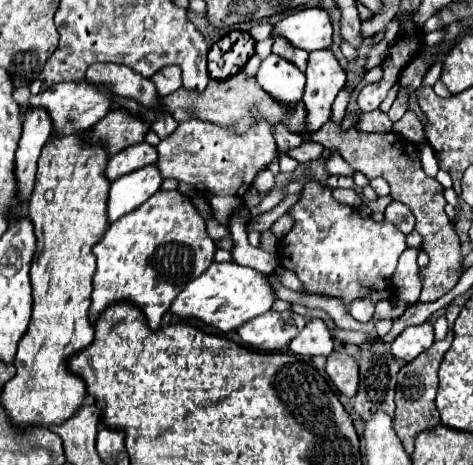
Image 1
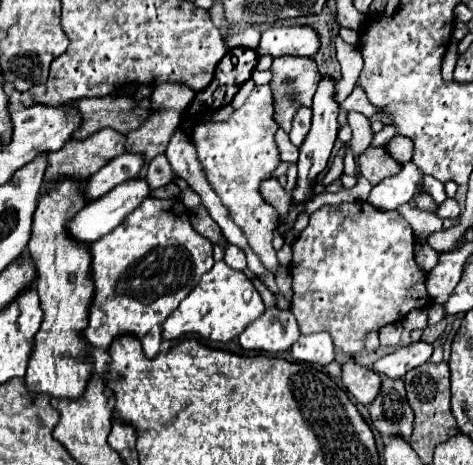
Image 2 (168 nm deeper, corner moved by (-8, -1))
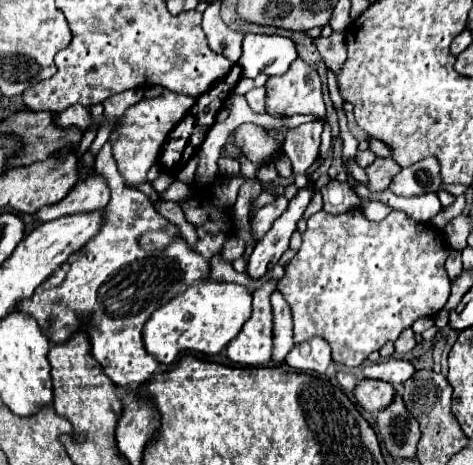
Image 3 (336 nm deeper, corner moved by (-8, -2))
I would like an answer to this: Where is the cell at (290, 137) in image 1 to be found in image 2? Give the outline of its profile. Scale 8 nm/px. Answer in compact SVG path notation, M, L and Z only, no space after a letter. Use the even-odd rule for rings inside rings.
M276 57L272 63L274 79L282 79L280 91L274 91L274 119L290 133L290 123L298 105L312 105L312 95L316 93L316 85L320 81L320 73L314 59L308 57Z

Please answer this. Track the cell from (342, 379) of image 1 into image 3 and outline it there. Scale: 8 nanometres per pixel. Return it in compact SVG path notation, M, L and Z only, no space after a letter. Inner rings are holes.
M362 378L354 390L354 396L356 396L356 402L368 410L368 412L374 412L374 410L384 410L392 400L394 400L394 388L392 384L388 382L376 382L376 380L366 380Z

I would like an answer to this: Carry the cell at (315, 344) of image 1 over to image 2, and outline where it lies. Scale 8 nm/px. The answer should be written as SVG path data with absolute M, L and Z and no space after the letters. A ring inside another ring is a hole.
M328 333L302 335L292 345L292 357L300 359L300 361L328 365L330 361L334 361L334 343L328 337Z

